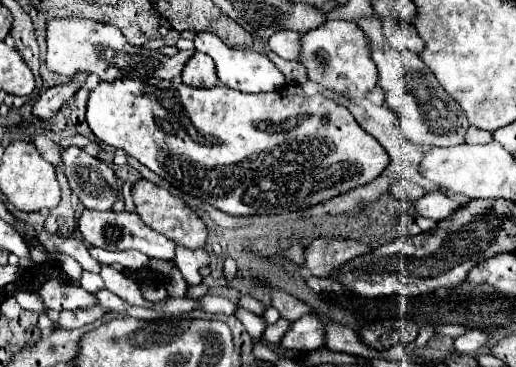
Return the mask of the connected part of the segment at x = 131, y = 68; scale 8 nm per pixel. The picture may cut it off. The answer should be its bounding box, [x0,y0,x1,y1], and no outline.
[47,17,193,81]

